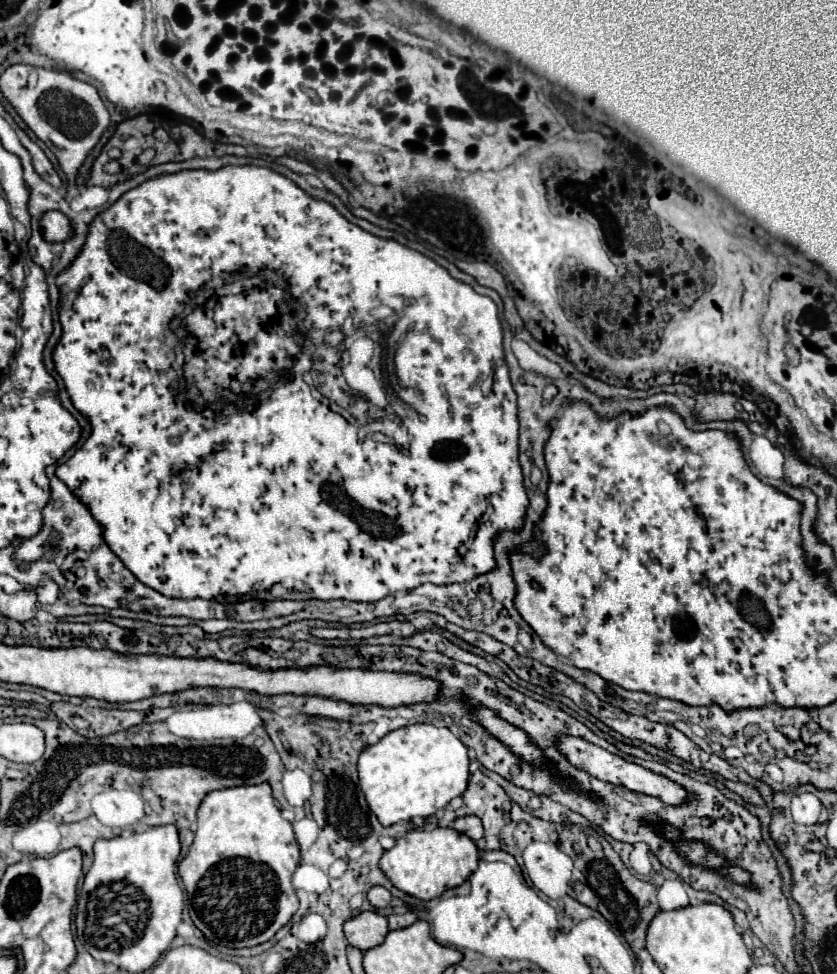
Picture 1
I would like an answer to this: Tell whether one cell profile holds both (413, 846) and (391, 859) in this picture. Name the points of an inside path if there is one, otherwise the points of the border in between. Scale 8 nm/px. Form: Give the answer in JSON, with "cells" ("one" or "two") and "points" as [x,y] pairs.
{"cells":"one","points":[[408,859]]}

